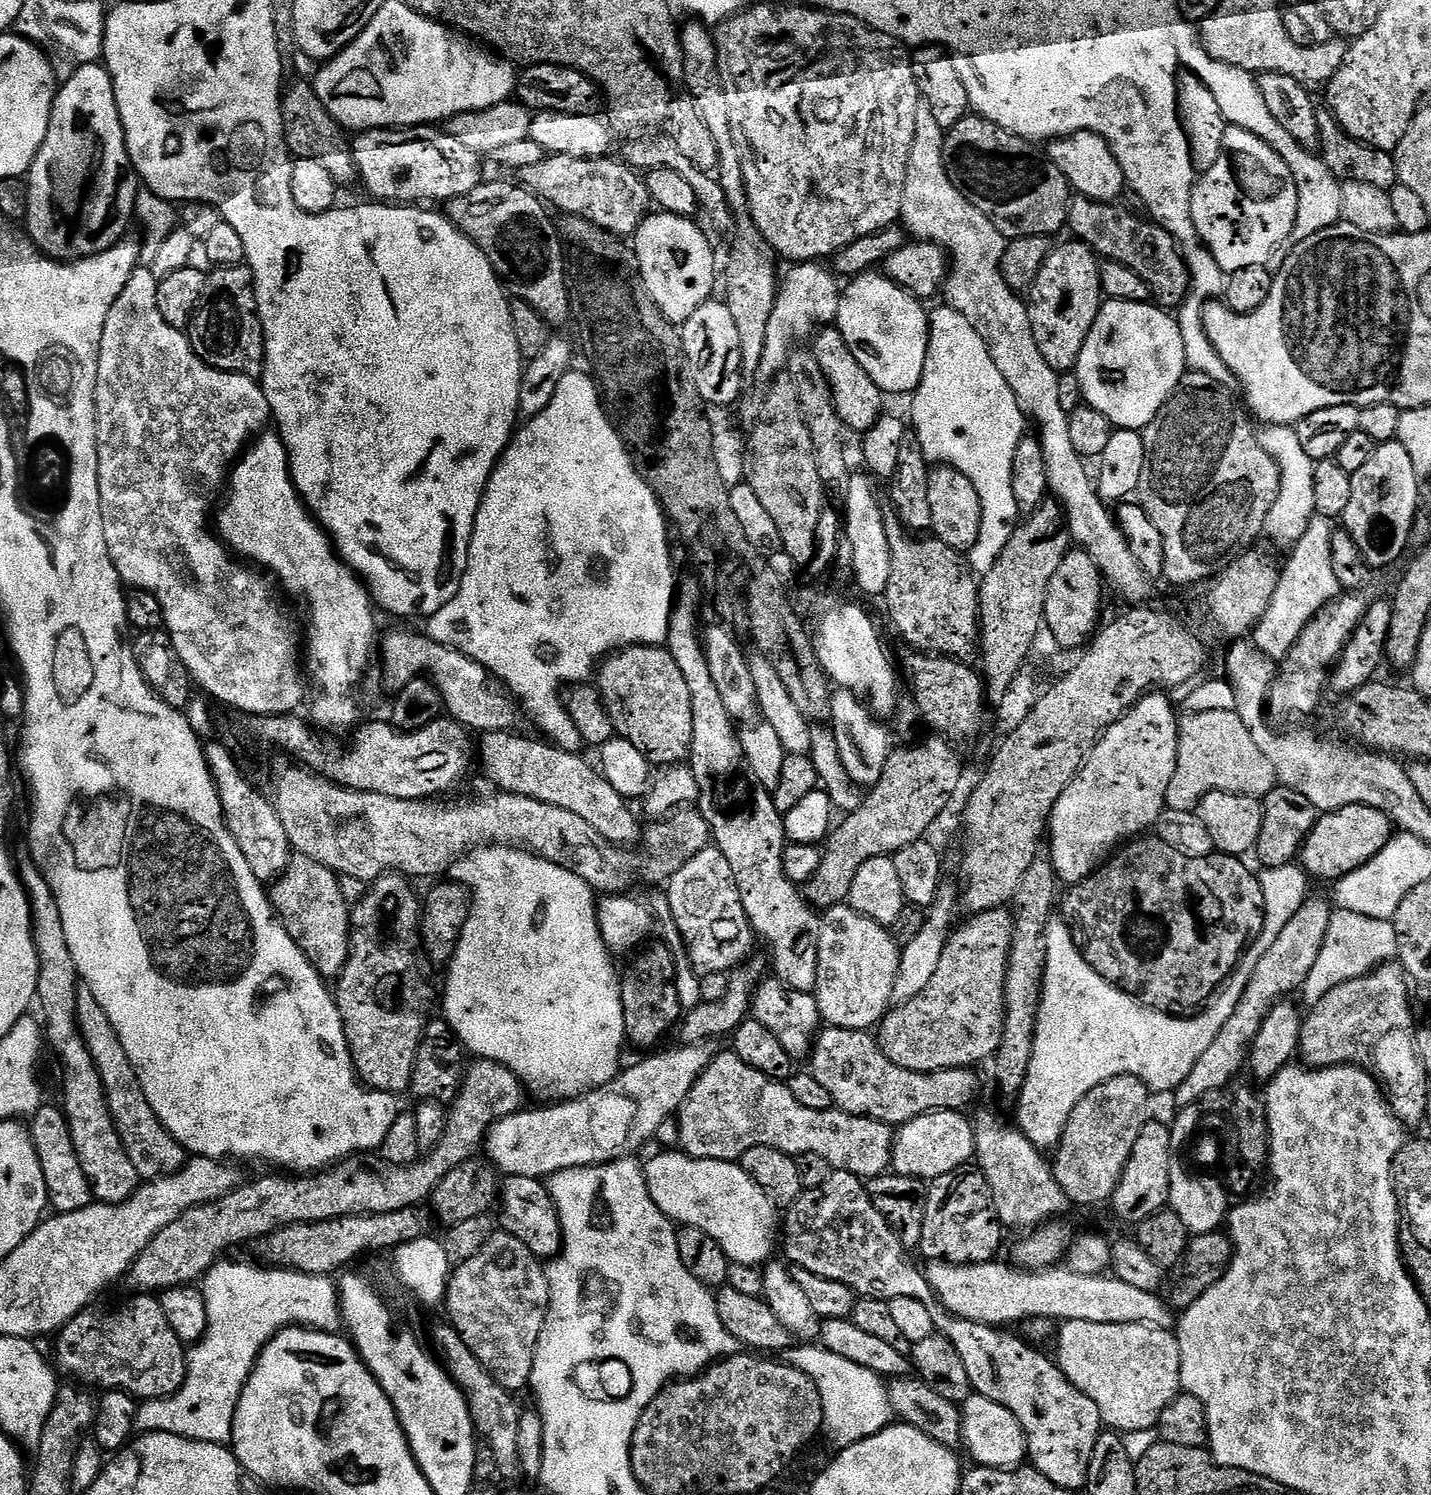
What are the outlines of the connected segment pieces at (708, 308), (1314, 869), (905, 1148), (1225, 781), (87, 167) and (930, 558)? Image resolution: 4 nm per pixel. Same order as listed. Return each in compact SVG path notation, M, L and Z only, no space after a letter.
M723 299L706 301L690 318L683 321L682 339L688 355L690 371L696 377L696 388L705 405L732 406L740 396L740 383L744 380L744 352L746 345L738 338L738 326L732 309Z
M1355 804L1339 808L1336 812L1321 815L1312 828L1312 832L1305 837L1304 843L1298 852L1298 860L1309 877L1321 876L1324 880L1339 881L1340 877L1348 876L1371 860L1393 839L1392 828L1394 821L1391 820L1381 808L1371 808L1365 804Z
M960 1110L928 1112L908 1124L899 1125L892 1146L891 1171L921 1182L934 1182L940 1176L961 1171L967 1165L964 1163L976 1155L974 1124L964 1115Z
M1222 709L1206 713L1189 712L1179 717L1180 737L1178 738L1178 758L1174 778L1166 790L1167 807L1174 810L1192 810L1200 799L1211 792L1240 792L1244 796L1264 798L1278 784L1278 772L1271 758L1254 742L1252 731L1244 724L1239 711Z
M103 63L87 64L77 68L75 72L67 77L68 81L59 85L56 101L52 104L50 114L50 126L38 154L34 158L32 167L26 173L28 182L28 214L26 225L28 224L27 235L39 251L45 256L61 262L75 262L85 260L88 256L96 256L99 252L107 252L121 240L129 235L128 227L134 224L135 202L138 191L138 176L134 171L132 155L129 152L128 137L125 135L124 119L120 116L120 106L116 101L116 88L112 81L112 75L108 72Z
M893 522L887 525L888 545L890 546L890 554L892 555L892 577L888 583L888 591L886 599L888 599L888 608L892 611L892 620L896 623L896 628L909 640L912 644L917 644L917 649L927 650L932 654L941 656L951 656L961 662L967 661L967 656L977 655L978 645L982 640L982 621L980 619L980 586L977 577L974 575L971 567L966 563L965 557L957 552L955 548L951 548L949 544L943 542L935 542L936 544L919 544L917 537L911 531L905 530L899 523Z

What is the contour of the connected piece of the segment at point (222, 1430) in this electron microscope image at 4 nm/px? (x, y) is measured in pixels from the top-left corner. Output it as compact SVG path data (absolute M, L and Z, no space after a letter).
M228 1258L221 1259L208 1272L202 1281L204 1301L208 1304L208 1334L203 1341L204 1360L212 1364L212 1372L216 1377L212 1384L220 1388L212 1393L208 1380L204 1376L189 1375L186 1386L179 1393L167 1401L160 1402L156 1409L148 1408L139 1413L138 1428L141 1433L169 1432L186 1436L190 1440L209 1440L211 1444L228 1442L232 1439L233 1421L236 1418L237 1405L240 1403L242 1385L252 1375L262 1353L268 1347L270 1341L276 1339L276 1335L299 1325L301 1328L316 1328L316 1319L320 1316L320 1304L312 1300L316 1292L312 1288L304 1288L304 1284L316 1283L316 1288L324 1292L331 1286L333 1277L316 1276L312 1272L301 1272L291 1266L279 1266L280 1268L259 1268L256 1264L231 1264Z

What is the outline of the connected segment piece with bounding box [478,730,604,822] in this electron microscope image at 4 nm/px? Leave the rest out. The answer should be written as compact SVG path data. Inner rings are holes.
M488 730L483 733L483 736L485 738L485 746L489 748L489 750L484 750L481 752L479 751L479 759L480 756L482 759L484 759L484 772L486 775L489 776L490 779L493 780L494 783L496 783L495 787L497 789L506 791L506 792L517 792L520 796L529 796L530 798L534 798L535 800L541 800L542 802L546 802L547 804L553 804L554 806L558 806L562 810L570 810L570 814L578 814L578 818L582 818L583 816L588 816L589 820L592 820L592 816L596 816L596 812L592 812L592 808L596 808L596 796L600 796L600 792L604 792L604 777L601 775L599 771L594 767L594 769L591 768L590 765L587 764L586 761L583 760L580 756L575 756L574 753L568 752L572 751L569 750L567 747L564 746L553 746L551 743L543 744L540 740L531 740L530 737L524 736L511 736L508 732L500 732L501 730Z

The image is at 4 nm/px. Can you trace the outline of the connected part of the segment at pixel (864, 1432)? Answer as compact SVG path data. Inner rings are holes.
M793 1345L781 1351L784 1364L802 1370L818 1386L823 1402L823 1435L836 1452L848 1449L893 1423L895 1413L889 1400L889 1385L868 1367L858 1366L836 1352L817 1346Z

